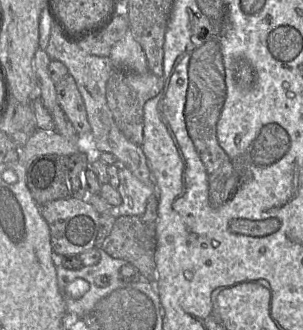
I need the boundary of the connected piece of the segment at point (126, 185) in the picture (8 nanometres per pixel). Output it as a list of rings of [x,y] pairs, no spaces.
[[[119,165],[119,186],[117,188],[122,198],[119,206],[114,206],[110,214],[117,218],[125,215],[142,215],[146,210],[148,198],[154,194],[153,189],[137,179],[126,167]]]

